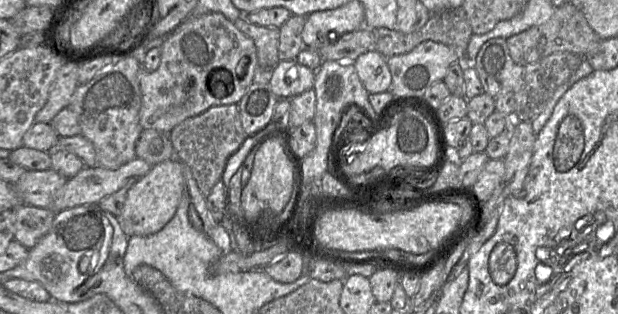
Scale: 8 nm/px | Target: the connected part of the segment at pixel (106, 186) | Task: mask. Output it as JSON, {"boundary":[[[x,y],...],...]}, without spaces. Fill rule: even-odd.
{"boundary":[[[138,157],[115,170],[84,167],[57,190],[50,210],[57,213],[76,206],[97,205],[102,198],[146,175],[151,167]]]}

